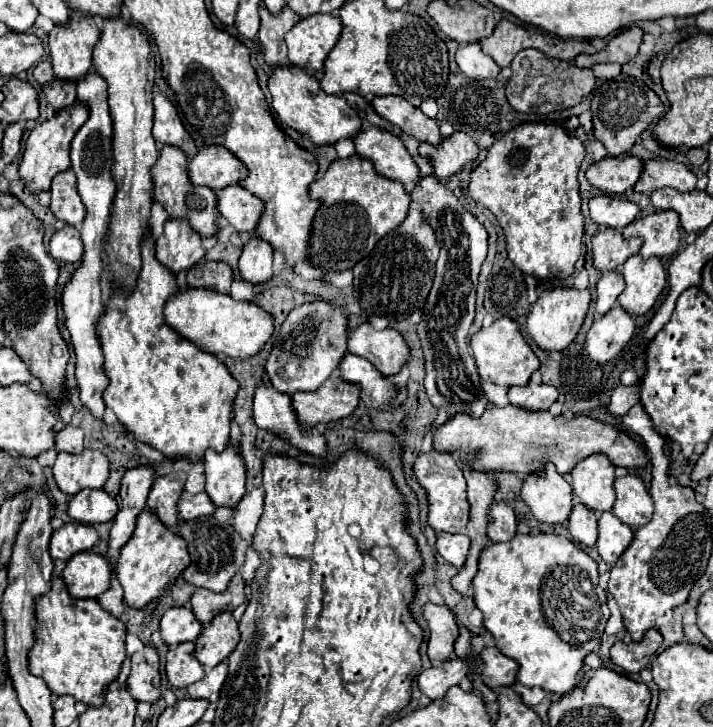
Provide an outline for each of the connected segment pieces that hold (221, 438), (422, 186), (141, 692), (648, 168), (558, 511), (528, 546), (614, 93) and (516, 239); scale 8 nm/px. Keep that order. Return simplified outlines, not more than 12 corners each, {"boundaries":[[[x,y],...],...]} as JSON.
{"boundaries":[[[142,244],[98,322],[104,402],[168,460],[204,458],[216,508],[246,494],[238,384],[164,324],[174,274]],[[434,176],[412,200],[440,246],[416,326],[424,388],[448,418],[484,414],[470,352],[488,232]],[[152,646],[132,654],[126,688],[136,702],[160,700],[160,662]],[[652,158],[634,192],[690,192],[696,176],[680,162]],[[554,464],[526,476],[522,500],[536,520],[560,524],[572,488]],[[492,504],[472,580],[526,688],[566,696],[610,610],[596,562]],[[630,76],[592,96],[594,138],[626,154],[664,104]],[[524,122],[472,168],[508,258],[574,274],[584,144]]]}

